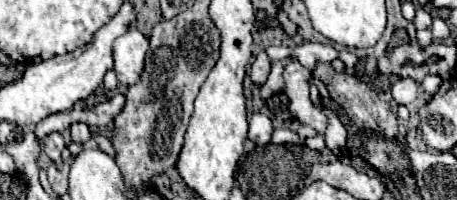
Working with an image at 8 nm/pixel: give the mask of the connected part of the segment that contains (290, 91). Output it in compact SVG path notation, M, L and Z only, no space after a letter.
M290 61L284 67L282 75L284 75L284 83L286 83L284 91L290 99L288 109L290 109L292 117L314 127L318 133L326 133L328 117L326 117L326 113L316 109L310 101L310 91L308 91L310 71L306 67L302 67L298 61Z

